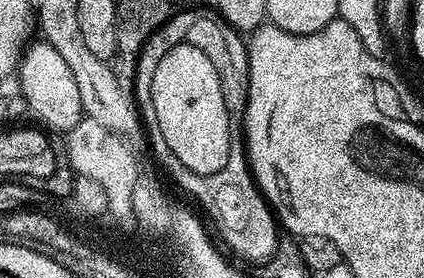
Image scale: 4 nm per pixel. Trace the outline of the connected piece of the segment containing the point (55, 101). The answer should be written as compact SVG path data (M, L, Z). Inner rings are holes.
M43 42L29 43L25 47L18 65L19 76L19 95L23 96L30 112L41 120L41 122L39 121L41 125L49 124L50 127L57 128L60 134L64 134L82 118L78 85L74 82L74 74L70 74L70 66L66 66L66 62L62 62L62 54L58 54L58 50L54 50L54 46Z

